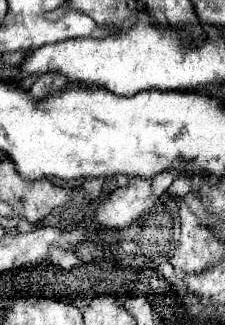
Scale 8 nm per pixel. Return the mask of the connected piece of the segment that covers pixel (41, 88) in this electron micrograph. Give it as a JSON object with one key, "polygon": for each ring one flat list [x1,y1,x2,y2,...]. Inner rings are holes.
{"polygon":[[46,73,46,75,38,77,36,83,30,87,30,95,32,95,32,99,38,101,38,99,44,99,50,93,62,91,66,87,68,87,68,79,62,73]]}

